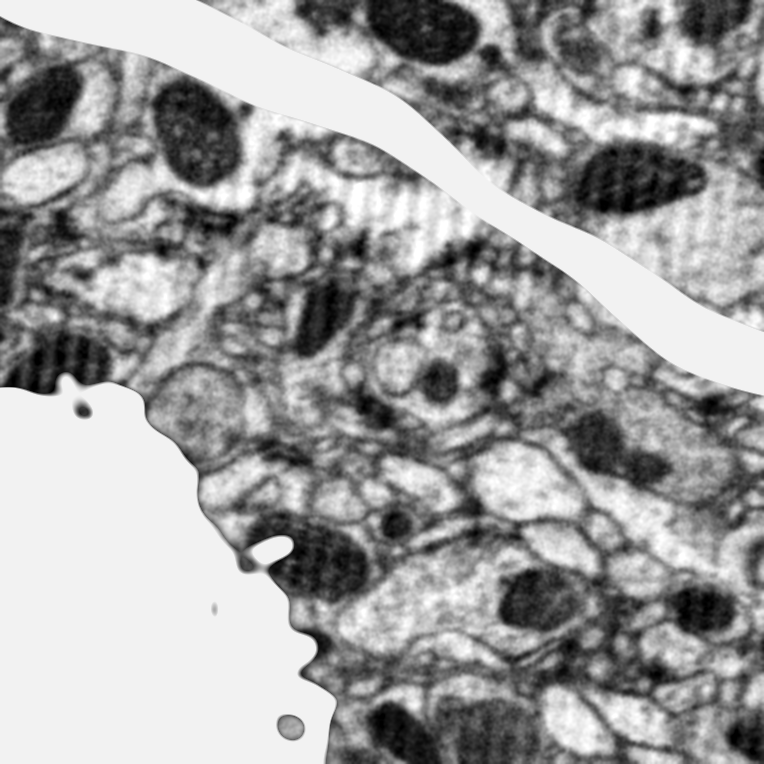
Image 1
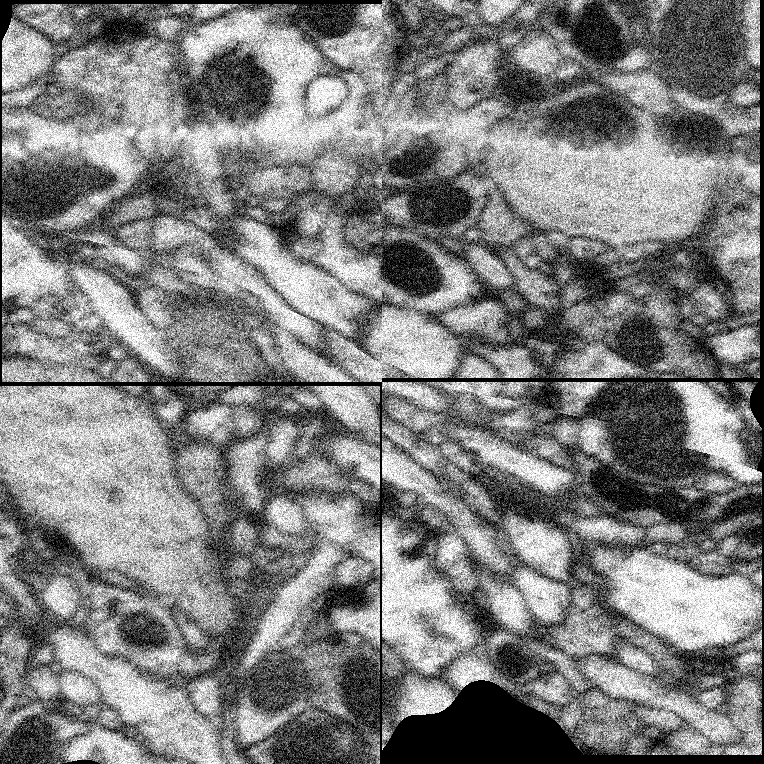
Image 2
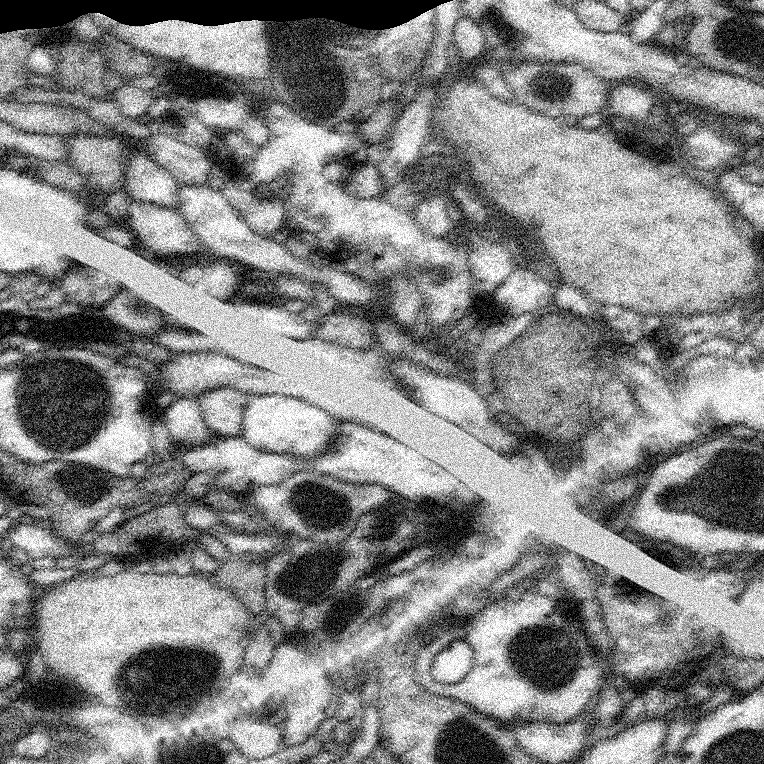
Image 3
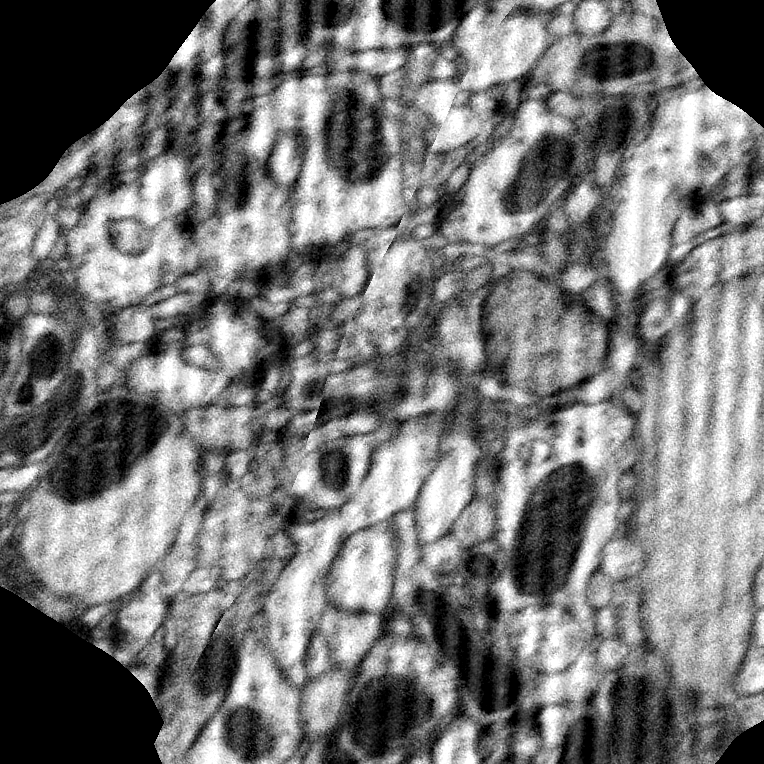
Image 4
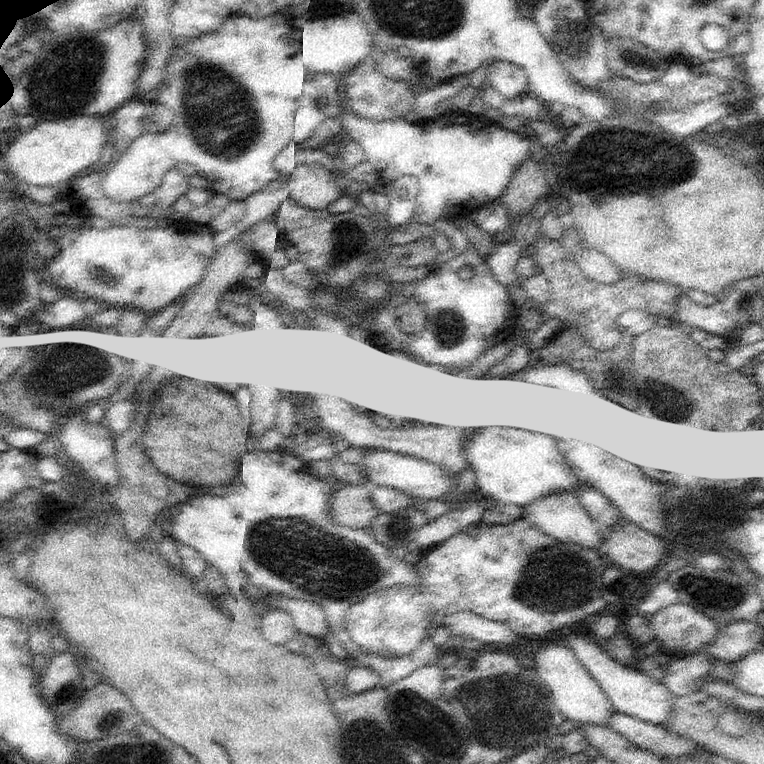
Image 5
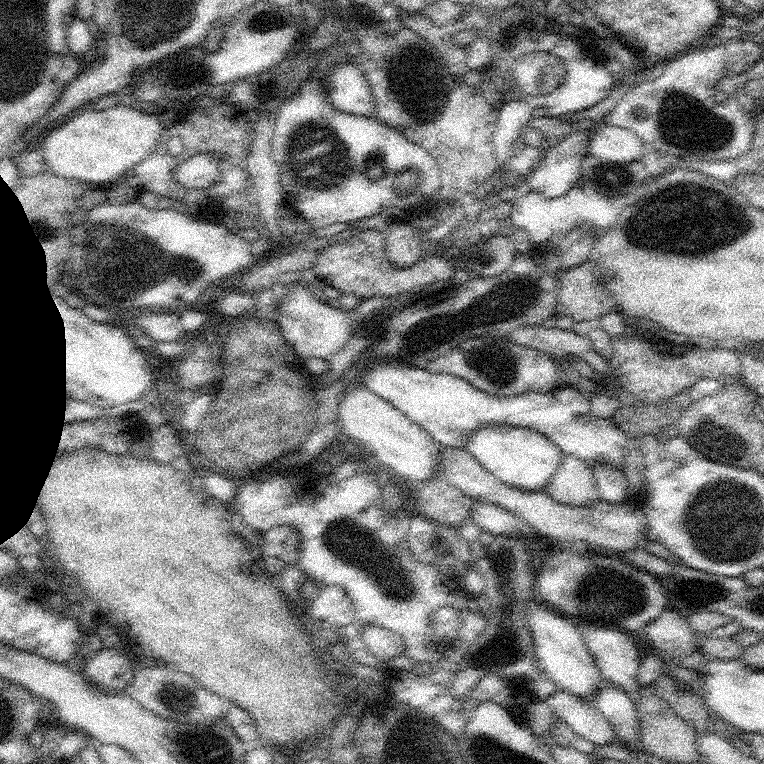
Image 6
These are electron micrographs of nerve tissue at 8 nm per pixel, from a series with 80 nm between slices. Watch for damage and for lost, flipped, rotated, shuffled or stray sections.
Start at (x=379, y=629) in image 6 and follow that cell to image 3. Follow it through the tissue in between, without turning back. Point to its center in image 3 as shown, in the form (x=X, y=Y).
(x=364, y=183)

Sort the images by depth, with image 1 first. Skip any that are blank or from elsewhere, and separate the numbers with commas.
1, 5, 4, 6, 3, 2

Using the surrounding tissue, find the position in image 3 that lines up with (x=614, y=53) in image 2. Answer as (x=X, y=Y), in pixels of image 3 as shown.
(x=176, y=750)

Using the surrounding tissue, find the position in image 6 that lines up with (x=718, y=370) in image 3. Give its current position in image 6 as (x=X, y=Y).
(x=94, y=387)

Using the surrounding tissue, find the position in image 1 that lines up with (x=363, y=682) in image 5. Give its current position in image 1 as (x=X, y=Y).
(x=354, y=694)

